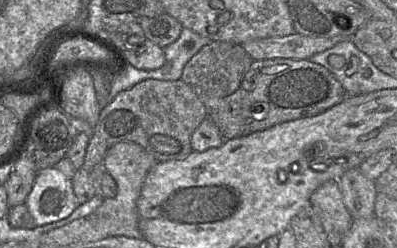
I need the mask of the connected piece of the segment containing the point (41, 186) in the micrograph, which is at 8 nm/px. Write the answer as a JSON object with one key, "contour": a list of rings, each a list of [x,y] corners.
{"contour":[[[55,167],[38,172],[25,204],[36,227],[65,219],[79,206],[72,179]]]}

